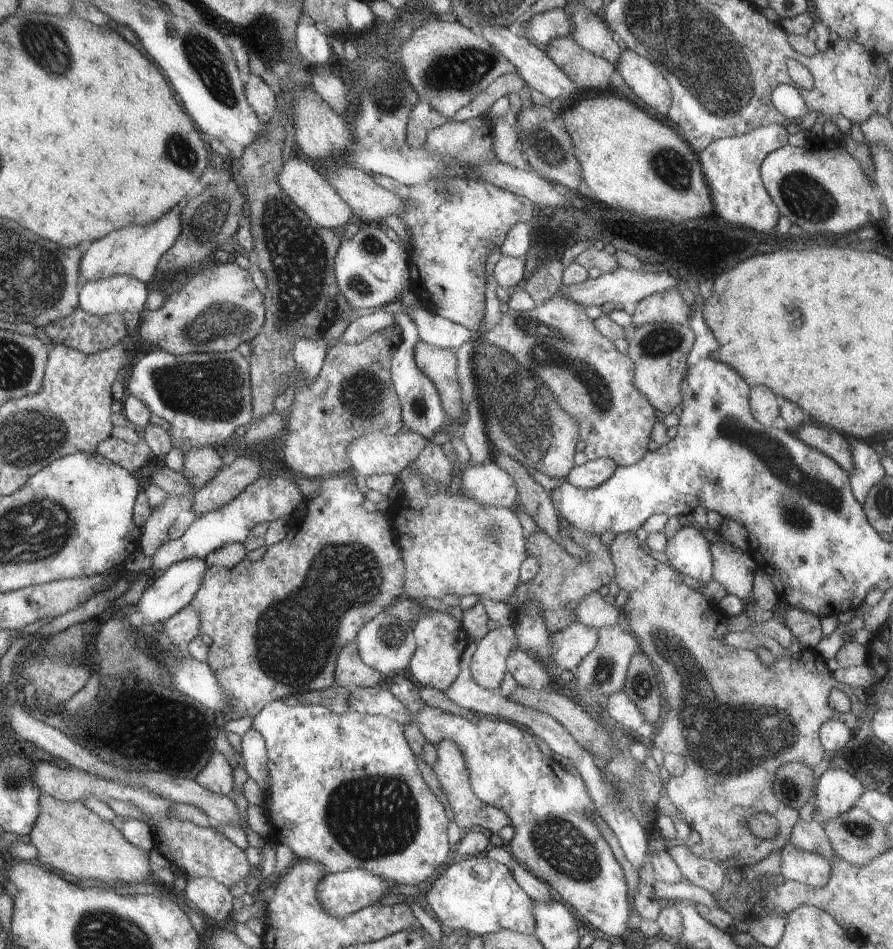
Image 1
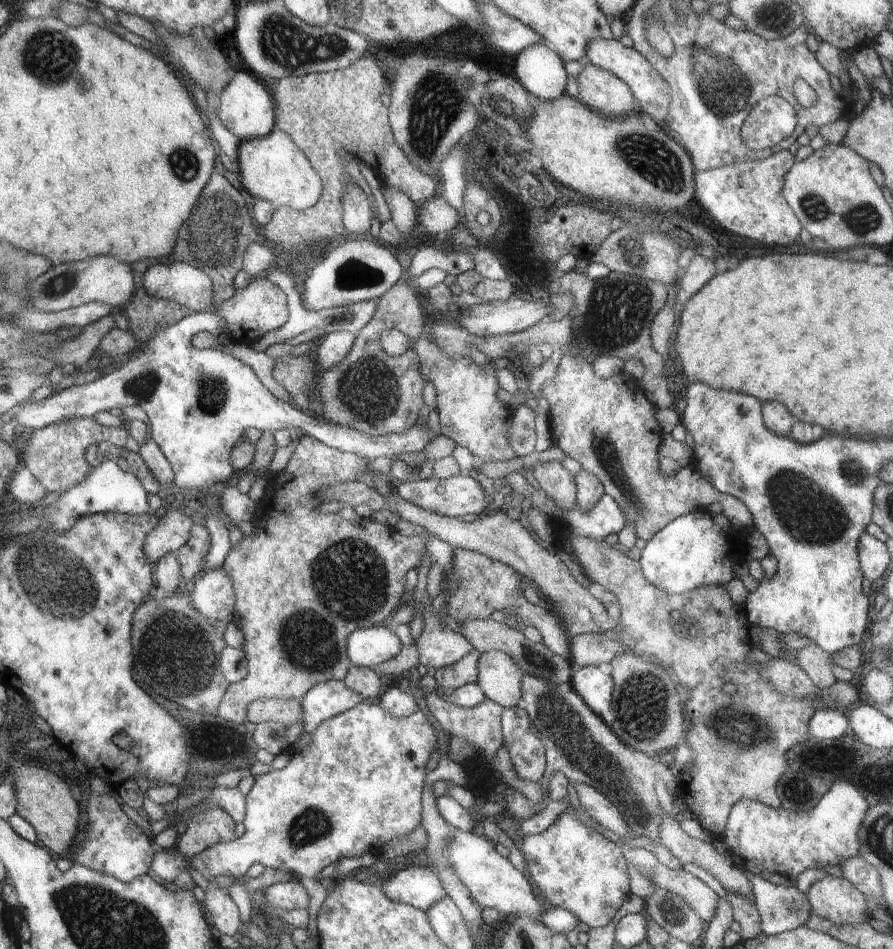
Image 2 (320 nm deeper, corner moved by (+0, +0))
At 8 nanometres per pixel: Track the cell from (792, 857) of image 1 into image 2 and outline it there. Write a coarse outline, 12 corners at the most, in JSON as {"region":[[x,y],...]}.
{"region":[[826,874],[807,896],[814,915],[834,924],[870,918],[865,895]]}

